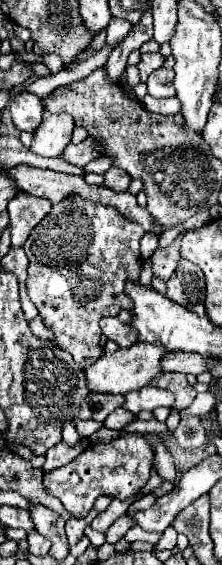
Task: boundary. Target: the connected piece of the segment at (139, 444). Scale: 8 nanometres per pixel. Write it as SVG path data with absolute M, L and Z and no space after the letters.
M127 434L117 442L91 444L67 466L45 472L43 486L49 490L49 494L61 500L61 504L73 518L85 518L87 512L93 508L93 502L103 494L121 500L137 494L147 484L151 466L153 466L153 450L149 442L143 436Z

